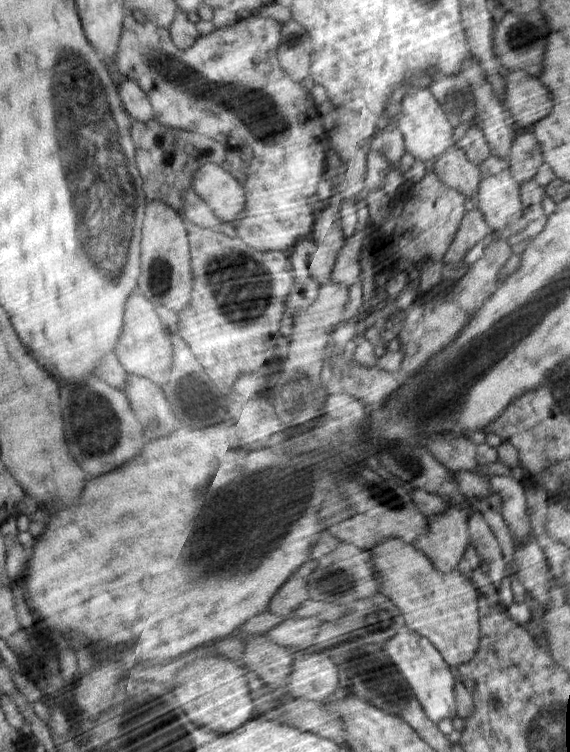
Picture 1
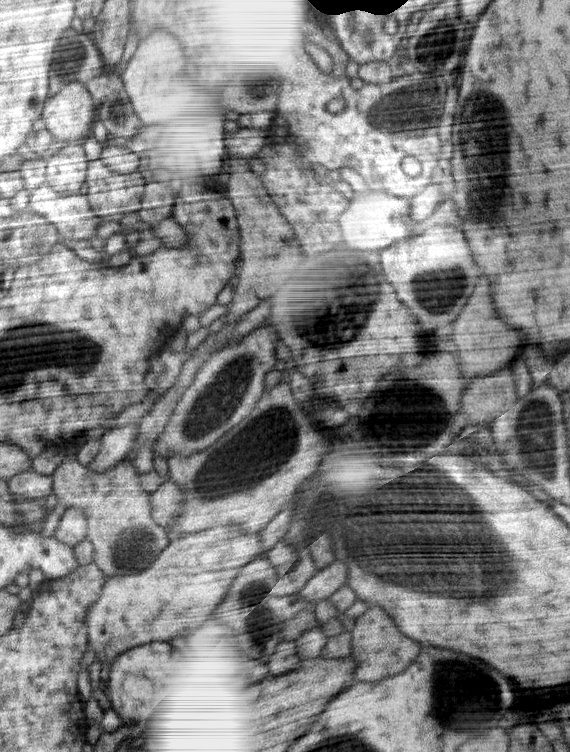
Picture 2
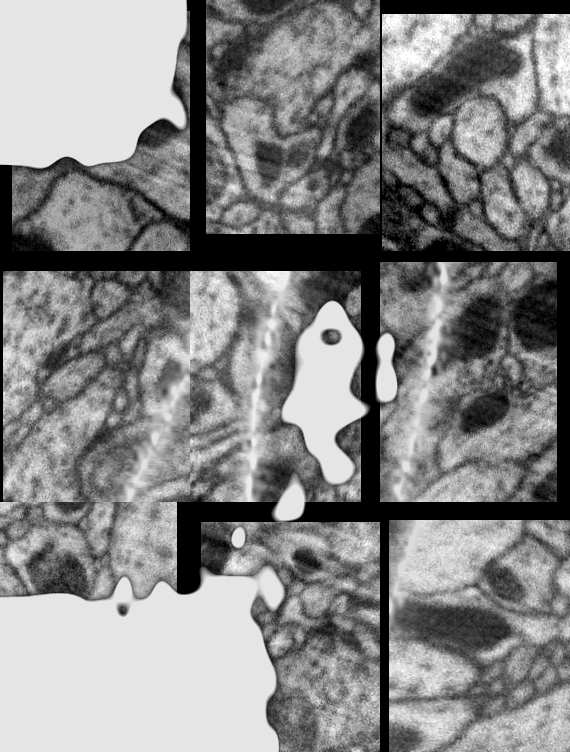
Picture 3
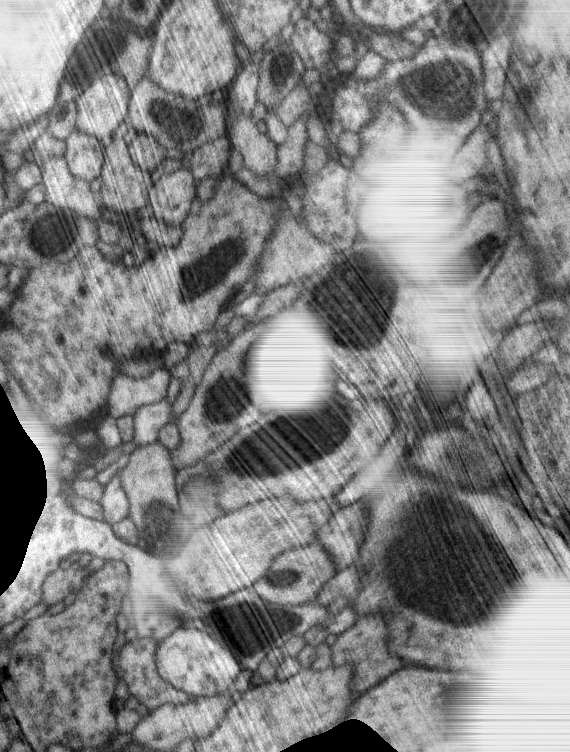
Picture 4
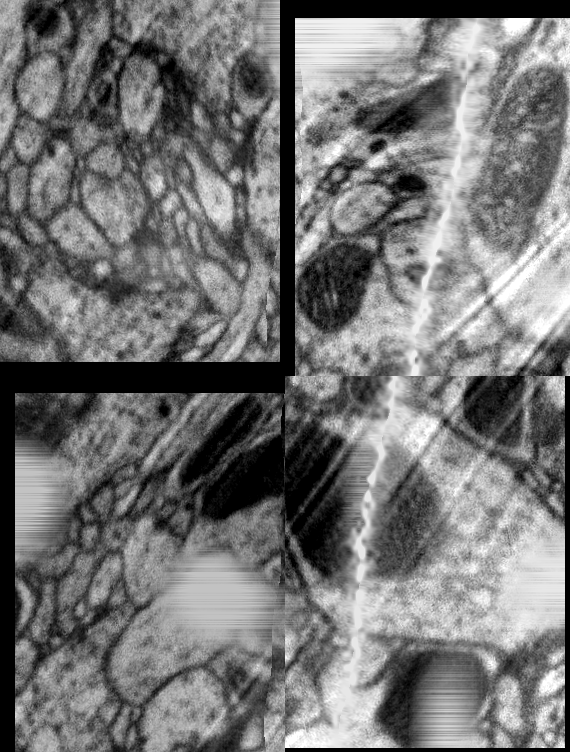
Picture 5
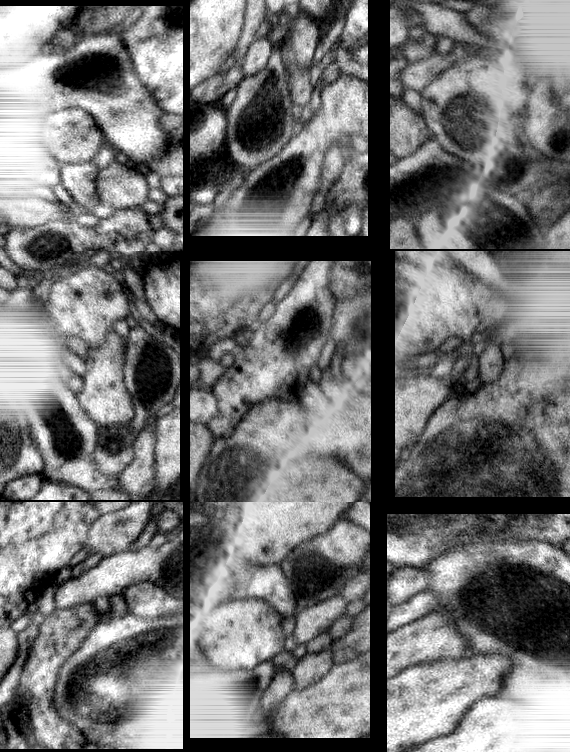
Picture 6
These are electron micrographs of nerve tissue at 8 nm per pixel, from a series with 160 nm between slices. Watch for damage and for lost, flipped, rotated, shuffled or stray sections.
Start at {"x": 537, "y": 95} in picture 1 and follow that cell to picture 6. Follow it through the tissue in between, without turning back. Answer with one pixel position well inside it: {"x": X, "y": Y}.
{"x": 68, "y": 135}

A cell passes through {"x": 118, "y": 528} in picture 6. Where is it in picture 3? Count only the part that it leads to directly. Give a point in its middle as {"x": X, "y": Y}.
{"x": 108, "y": 296}

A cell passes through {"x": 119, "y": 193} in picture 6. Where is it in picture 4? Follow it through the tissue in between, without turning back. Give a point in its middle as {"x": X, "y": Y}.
{"x": 146, "y": 152}

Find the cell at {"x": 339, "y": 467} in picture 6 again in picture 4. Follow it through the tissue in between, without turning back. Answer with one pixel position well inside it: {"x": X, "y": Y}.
{"x": 226, "y": 557}

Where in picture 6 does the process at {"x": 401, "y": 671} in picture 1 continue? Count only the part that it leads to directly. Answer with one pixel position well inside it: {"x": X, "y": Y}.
{"x": 245, "y": 634}

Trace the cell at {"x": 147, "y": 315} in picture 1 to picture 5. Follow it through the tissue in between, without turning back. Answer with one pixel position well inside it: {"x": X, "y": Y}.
{"x": 472, "y": 325}

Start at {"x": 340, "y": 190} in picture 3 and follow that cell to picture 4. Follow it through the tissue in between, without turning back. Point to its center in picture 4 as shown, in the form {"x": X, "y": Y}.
{"x": 115, "y": 504}

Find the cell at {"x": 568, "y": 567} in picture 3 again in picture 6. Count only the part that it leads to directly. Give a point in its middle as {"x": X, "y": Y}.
{"x": 409, "y": 582}

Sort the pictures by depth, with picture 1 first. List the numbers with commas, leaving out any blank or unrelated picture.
1, 5, 2, 4, 3, 6

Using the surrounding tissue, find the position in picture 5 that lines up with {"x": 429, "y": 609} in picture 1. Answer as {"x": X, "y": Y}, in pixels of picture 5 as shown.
{"x": 153, "y": 650}

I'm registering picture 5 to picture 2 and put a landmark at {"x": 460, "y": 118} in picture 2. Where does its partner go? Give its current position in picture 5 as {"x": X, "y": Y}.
{"x": 518, "y": 97}

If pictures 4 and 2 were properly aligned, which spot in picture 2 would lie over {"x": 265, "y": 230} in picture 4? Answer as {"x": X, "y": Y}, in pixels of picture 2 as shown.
{"x": 258, "y": 232}

